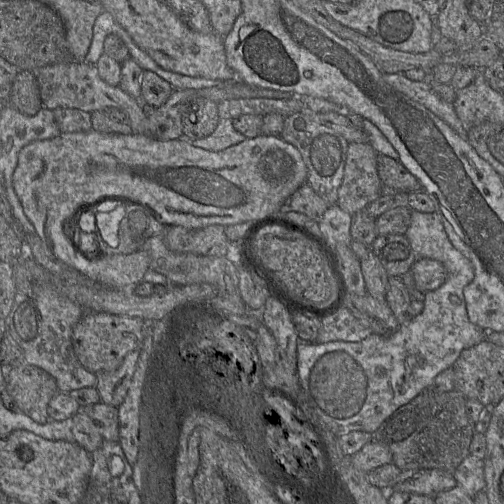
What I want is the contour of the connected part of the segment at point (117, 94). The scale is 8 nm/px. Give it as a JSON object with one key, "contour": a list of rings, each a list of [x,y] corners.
{"contour":[[[86,61],[58,63],[36,68],[31,72],[37,80],[44,107],[50,110],[75,108],[89,113],[115,107],[126,114],[133,133],[148,134],[148,119],[138,101],[119,86],[111,86],[103,81],[95,65]]]}

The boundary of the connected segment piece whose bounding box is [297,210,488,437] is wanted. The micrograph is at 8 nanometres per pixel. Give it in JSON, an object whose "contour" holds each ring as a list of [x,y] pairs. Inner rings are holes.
{"contour":[[[412,210],[410,225],[405,233],[405,236],[409,240],[410,245],[417,256],[417,259],[429,258],[439,261],[444,266],[447,272],[447,279],[443,285],[441,285],[436,290],[425,292],[425,297],[423,300],[424,308],[419,315],[401,324],[398,330],[391,336],[381,336],[372,333],[371,335],[358,342],[329,341],[325,343],[313,343],[300,341],[299,339],[299,343],[297,345],[297,371],[301,387],[306,394],[309,406],[314,410],[319,420],[321,420],[327,426],[327,428],[338,437],[351,431],[364,431],[374,433],[382,424],[382,422],[386,418],[388,418],[395,410],[409,403],[413,398],[415,398],[418,394],[425,390],[440,372],[444,371],[447,368],[453,367],[454,363],[463,350],[473,347],[474,345],[484,340],[488,333],[481,327],[473,324],[468,317],[463,290],[465,286],[467,286],[474,279],[474,267],[471,261],[466,256],[464,256],[450,241],[438,212],[425,213],[417,210]]]}

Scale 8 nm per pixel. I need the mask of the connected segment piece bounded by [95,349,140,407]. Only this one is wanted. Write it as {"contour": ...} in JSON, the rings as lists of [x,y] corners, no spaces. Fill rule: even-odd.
{"contour":[[[139,349],[129,352],[120,366],[110,372],[95,372],[97,375],[96,389],[100,401],[118,407],[125,399],[139,359]]]}

